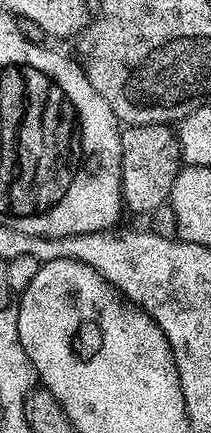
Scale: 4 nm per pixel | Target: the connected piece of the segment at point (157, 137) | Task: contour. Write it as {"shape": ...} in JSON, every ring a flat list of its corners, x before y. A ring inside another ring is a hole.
{"shape":[[149,123,143,127,126,125,121,128,120,134,122,137,122,202,125,210,146,215,149,211,165,208,178,172,183,166,175,128,165,123]]}

